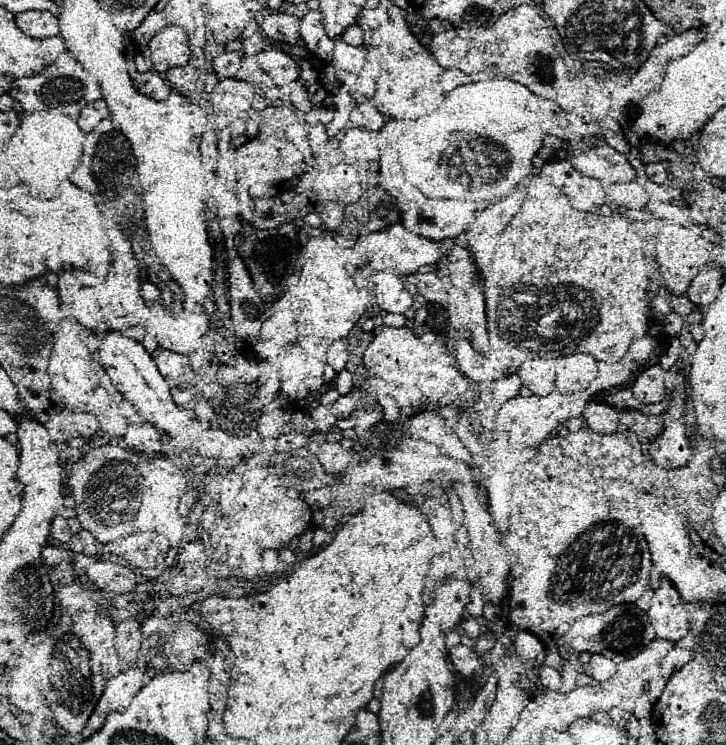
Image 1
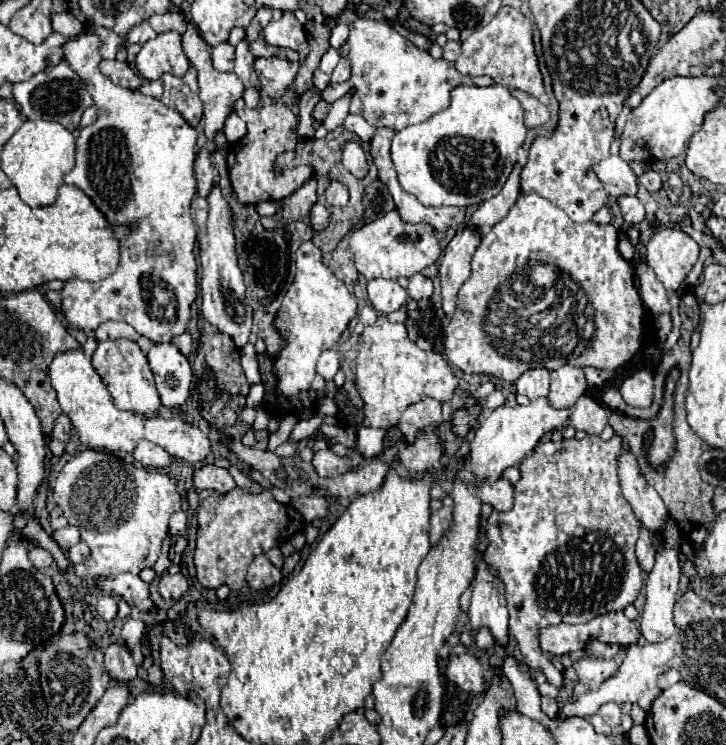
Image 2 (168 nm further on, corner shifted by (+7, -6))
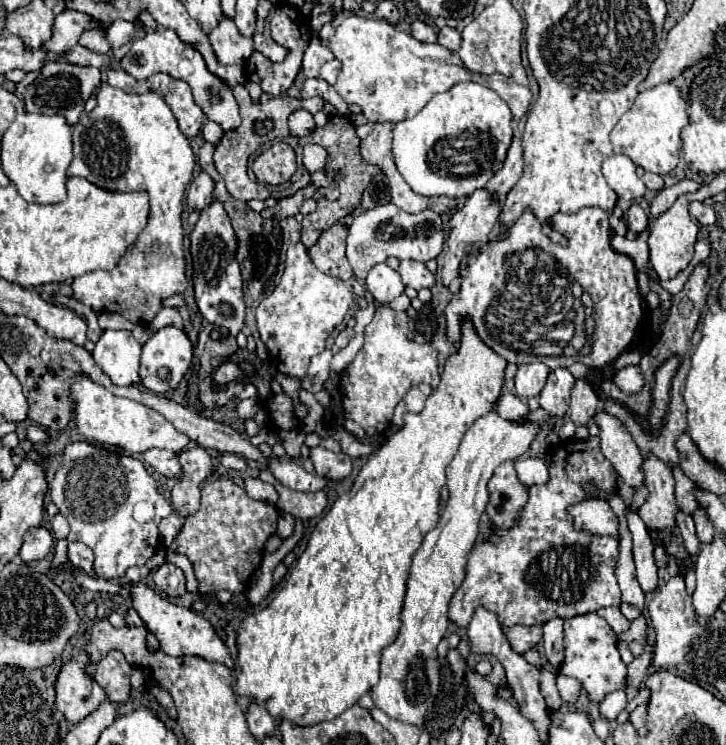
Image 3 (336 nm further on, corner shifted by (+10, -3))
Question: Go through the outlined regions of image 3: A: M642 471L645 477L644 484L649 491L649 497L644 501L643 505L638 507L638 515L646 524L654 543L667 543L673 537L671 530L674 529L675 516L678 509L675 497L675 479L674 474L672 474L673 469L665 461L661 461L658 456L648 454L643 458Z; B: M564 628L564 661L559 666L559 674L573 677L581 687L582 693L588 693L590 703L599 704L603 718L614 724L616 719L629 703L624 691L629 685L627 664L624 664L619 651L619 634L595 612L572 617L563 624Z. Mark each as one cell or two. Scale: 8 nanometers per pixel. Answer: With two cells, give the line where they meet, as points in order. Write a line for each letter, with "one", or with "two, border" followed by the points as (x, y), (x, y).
A: one
B: two, border (623, 690), (617, 688), (599, 704)

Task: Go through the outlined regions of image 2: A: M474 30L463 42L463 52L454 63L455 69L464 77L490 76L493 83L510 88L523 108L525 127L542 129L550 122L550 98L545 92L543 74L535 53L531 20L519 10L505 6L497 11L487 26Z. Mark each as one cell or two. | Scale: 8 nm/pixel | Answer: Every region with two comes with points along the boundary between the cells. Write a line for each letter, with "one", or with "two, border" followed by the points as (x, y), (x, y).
A: two, border (511, 89), (525, 91), (547, 106)

